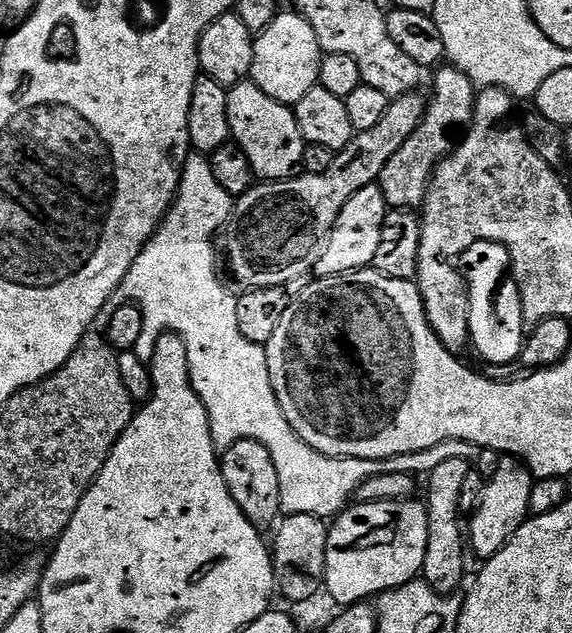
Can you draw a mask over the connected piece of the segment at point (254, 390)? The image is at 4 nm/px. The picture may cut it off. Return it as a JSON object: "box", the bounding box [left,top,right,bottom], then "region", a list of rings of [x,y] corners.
{"box":[111,154,482,521],"region":[[[189,154],[184,169],[180,172],[180,188],[176,190],[176,199],[172,207],[161,221],[160,228],[152,234],[151,241],[142,249],[142,253],[134,257],[126,277],[113,293],[111,302],[113,308],[127,302],[135,303],[139,307],[144,320],[142,337],[138,337],[135,353],[144,364],[151,364],[158,337],[169,333],[182,337],[190,365],[190,382],[204,403],[210,421],[210,433],[217,449],[229,447],[243,439],[266,445],[266,449],[270,449],[270,457],[274,457],[274,469],[278,469],[278,481],[282,489],[281,512],[284,515],[313,515],[325,521],[345,510],[358,487],[370,478],[386,473],[406,473],[424,477],[429,471],[438,469],[442,461],[475,461],[482,449],[470,441],[457,439],[447,439],[438,445],[430,445],[430,449],[395,455],[389,459],[337,459],[318,453],[313,447],[306,445],[306,441],[302,441],[298,433],[294,433],[290,421],[286,421],[282,413],[282,405],[278,405],[276,400],[274,385],[270,381],[267,350],[261,344],[246,341],[246,337],[242,337],[242,329],[238,329],[237,296],[231,295],[216,276],[216,251],[212,248],[212,238],[220,226],[223,228],[231,220],[233,210],[233,196],[228,195],[226,189],[222,189],[222,185],[218,185],[211,162],[203,154]]]}

